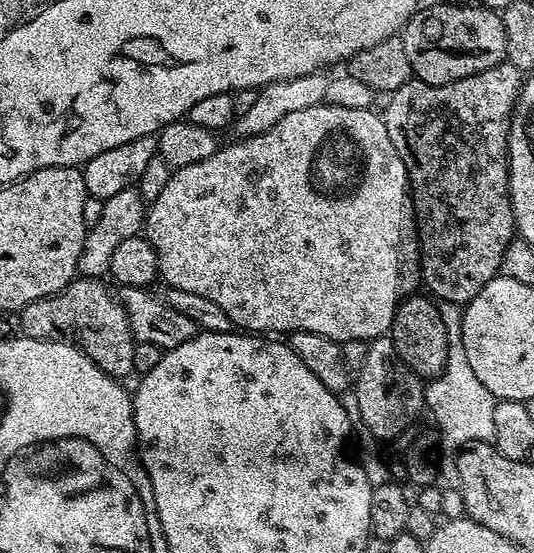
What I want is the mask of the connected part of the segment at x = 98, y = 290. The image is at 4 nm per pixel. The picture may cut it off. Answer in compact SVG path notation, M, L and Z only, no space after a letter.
M76 278L57 294L29 302L29 306L19 309L17 313L18 331L29 338L64 340L73 344L110 376L120 378L128 374L135 370L133 350L137 343L131 333L131 319L118 302L113 302L113 292L103 283L99 278Z

